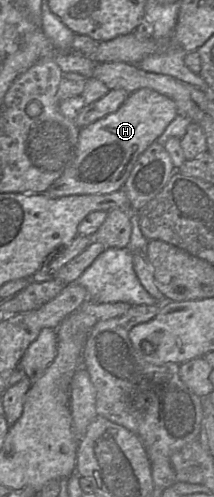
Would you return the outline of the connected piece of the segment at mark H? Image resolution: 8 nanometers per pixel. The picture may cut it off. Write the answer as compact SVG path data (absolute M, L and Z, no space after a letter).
M149 88L132 92L115 112L80 129L72 163L45 194L50 198L60 198L121 190L138 157L156 142L178 114L175 102L165 95Z

